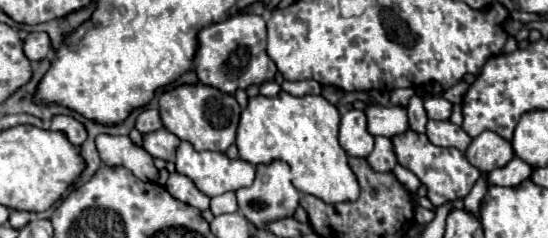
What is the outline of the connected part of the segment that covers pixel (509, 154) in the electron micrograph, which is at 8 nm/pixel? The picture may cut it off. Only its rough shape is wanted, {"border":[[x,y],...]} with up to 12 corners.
{"border":[[494,132],[472,140],[466,158],[482,174],[514,158],[508,140]]}

